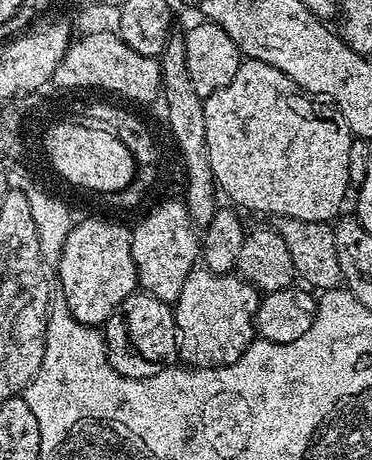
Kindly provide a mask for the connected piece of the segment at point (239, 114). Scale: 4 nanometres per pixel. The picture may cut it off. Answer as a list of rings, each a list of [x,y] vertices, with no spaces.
[[[252,61],[242,62],[241,67],[231,77],[231,85],[211,93],[205,100],[205,128],[207,128],[207,149],[209,150],[209,160],[211,161],[211,173],[216,186],[225,190],[225,195],[230,204],[238,208],[246,207],[249,211],[258,211],[261,215],[273,215],[272,217],[298,218],[299,221],[313,221],[329,223],[338,218],[337,210],[341,207],[341,202],[345,199],[345,194],[351,191],[349,182],[349,158],[351,157],[351,145],[355,136],[349,132],[347,121],[343,121],[343,113],[339,113],[337,108],[328,101],[321,101],[316,107],[314,100],[306,95],[301,88],[295,86],[290,79],[279,69],[275,69],[266,63],[254,63]]]

